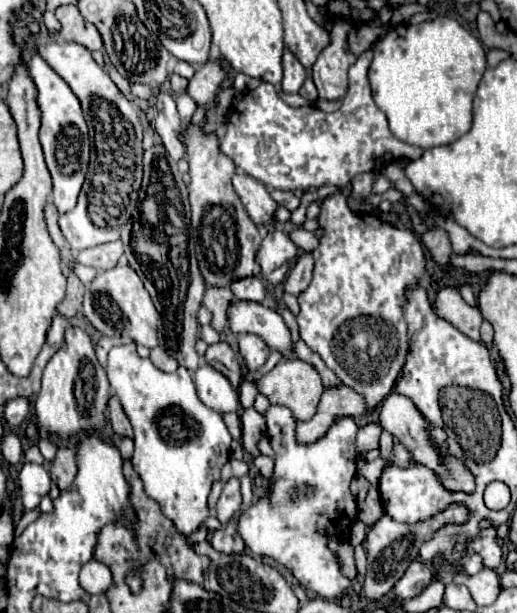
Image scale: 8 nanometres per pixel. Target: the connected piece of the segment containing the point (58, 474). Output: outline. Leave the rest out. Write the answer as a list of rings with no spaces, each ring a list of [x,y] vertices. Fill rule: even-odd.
[[[68,446],[58,448],[56,460],[48,464],[48,470],[50,470],[52,480],[58,484],[58,488],[60,488],[62,492],[70,490],[70,488],[72,488],[72,482],[74,482],[74,478],[76,478],[76,474],[78,474],[74,450],[70,450]]]

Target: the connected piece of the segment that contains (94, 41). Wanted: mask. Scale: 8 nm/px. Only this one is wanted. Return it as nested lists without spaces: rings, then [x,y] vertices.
[[[60,6],[56,8],[56,18],[60,22],[60,32],[58,36],[70,42],[80,42],[86,46],[90,52],[92,50],[102,50],[102,38],[98,30],[84,22],[82,14],[76,10],[76,6]]]

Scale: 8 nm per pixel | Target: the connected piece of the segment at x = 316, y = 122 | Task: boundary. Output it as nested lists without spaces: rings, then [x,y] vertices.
[[[372,50],[358,56],[350,66],[350,90],[340,110],[326,114],[316,106],[288,106],[276,86],[262,82],[256,90],[244,94],[228,114],[226,132],[220,136],[218,148],[234,160],[244,172],[276,190],[306,190],[326,184],[346,186],[360,172],[378,172],[382,166],[398,160],[418,160],[424,150],[400,142],[390,130],[382,110],[372,100],[368,84],[368,68]]]

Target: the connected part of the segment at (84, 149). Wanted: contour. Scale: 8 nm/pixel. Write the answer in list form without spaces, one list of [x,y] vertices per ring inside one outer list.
[[[34,54],[28,62],[24,62],[28,76],[36,86],[36,104],[40,108],[40,144],[44,150],[46,166],[52,176],[52,198],[58,212],[68,212],[76,206],[76,198],[80,194],[84,174],[88,170],[90,158],[90,140],[88,140],[88,126],[80,108],[78,98],[72,94],[70,86],[38,56]]]

